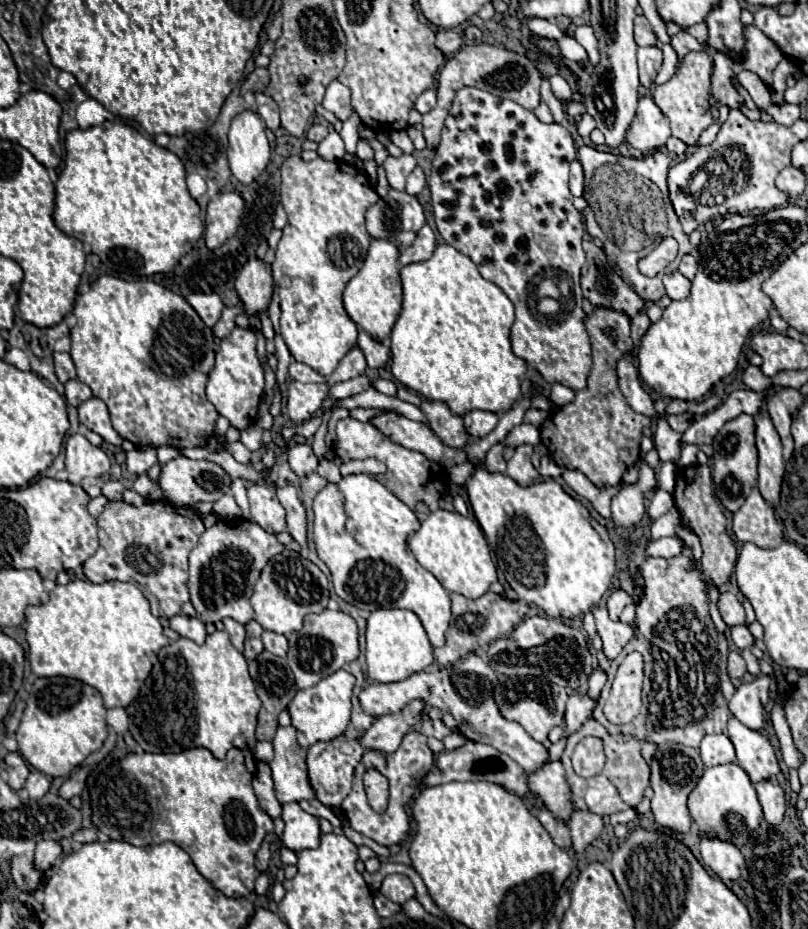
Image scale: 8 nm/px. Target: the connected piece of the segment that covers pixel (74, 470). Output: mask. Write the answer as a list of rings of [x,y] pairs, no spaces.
[[[83,434],[69,436],[69,440],[65,444],[65,450],[67,450],[65,452],[65,470],[69,472],[69,482],[71,484],[81,484],[81,480],[89,478],[89,476],[99,478],[99,476],[103,476],[103,474],[107,474],[111,470],[111,462],[109,462],[107,454],[101,448],[93,446]]]

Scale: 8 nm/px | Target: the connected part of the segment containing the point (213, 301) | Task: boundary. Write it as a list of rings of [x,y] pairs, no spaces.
[[[192,292],[186,297],[187,302],[195,308],[195,312],[201,316],[201,320],[213,328],[217,320],[221,318],[223,302],[217,294],[203,294],[203,292]]]

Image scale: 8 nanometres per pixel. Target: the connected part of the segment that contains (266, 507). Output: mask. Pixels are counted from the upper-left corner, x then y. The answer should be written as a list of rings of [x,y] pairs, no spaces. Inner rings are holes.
[[[251,484],[247,488],[253,522],[271,534],[285,530],[285,508],[279,504],[275,490],[269,484]]]

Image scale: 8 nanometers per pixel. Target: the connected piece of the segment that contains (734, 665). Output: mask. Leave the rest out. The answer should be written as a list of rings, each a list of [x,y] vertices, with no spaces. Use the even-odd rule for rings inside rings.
[[[729,652],[727,672],[729,672],[729,678],[741,678],[741,676],[747,672],[747,668],[745,668],[745,660],[741,658],[739,652]]]

